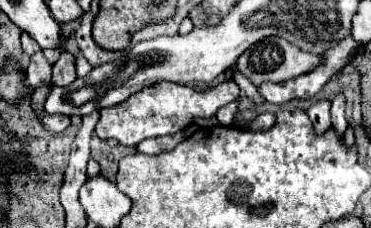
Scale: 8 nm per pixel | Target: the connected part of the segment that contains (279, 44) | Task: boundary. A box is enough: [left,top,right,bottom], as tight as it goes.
[236,37,322,87]

